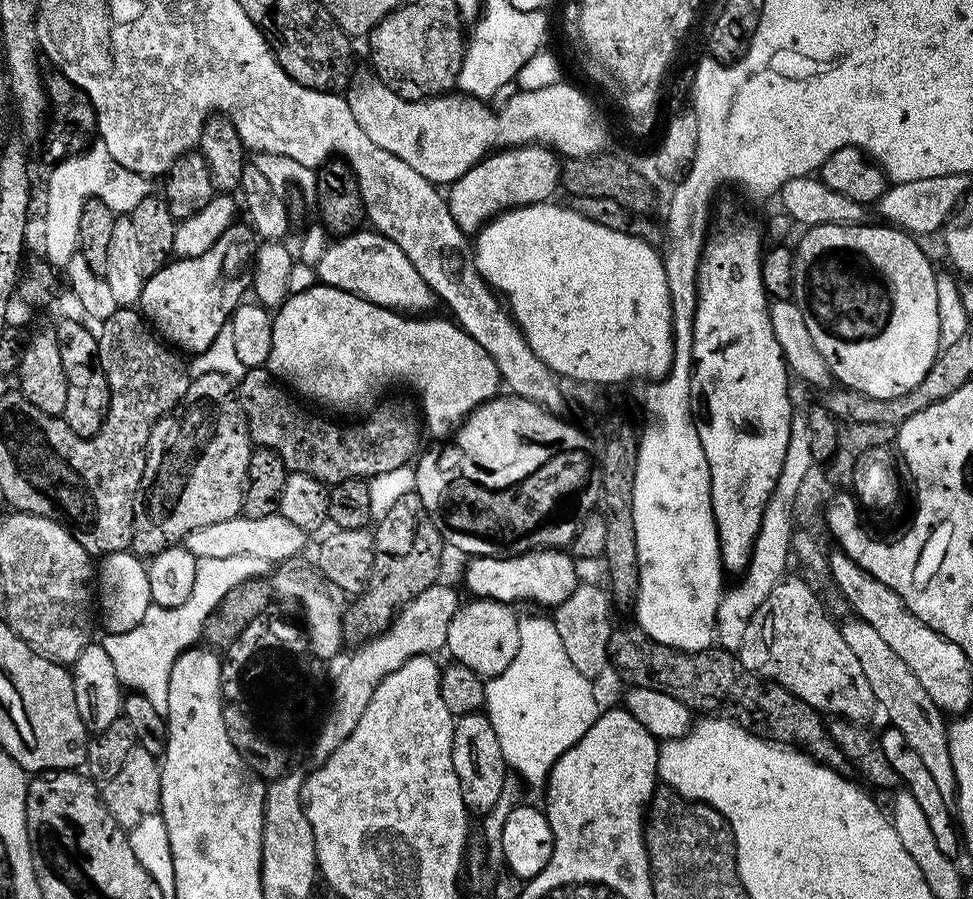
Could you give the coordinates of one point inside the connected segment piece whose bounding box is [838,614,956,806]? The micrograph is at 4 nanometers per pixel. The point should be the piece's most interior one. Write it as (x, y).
(910, 710)

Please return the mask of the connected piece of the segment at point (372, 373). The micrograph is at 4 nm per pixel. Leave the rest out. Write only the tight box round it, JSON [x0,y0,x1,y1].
[266,282,502,437]

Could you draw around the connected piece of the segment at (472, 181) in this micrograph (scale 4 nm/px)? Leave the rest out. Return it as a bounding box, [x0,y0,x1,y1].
[446,143,562,236]

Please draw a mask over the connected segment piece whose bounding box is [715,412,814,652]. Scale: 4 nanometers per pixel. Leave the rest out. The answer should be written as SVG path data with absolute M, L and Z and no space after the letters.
M796 412L792 415L790 442L787 443L786 458L783 459L782 472L779 474L778 482L775 483L775 488L771 492L770 498L767 500L766 510L763 511L762 522L758 532L758 538L755 539L755 544L752 547L751 558L748 560L748 565L744 573L739 577L740 582L732 587L732 585L721 596L718 614L716 615L716 634L715 639L719 647L725 648L728 651L736 652L739 650L746 632L746 626L751 620L751 616L756 609L766 600L768 594L779 583L785 572L787 571L786 564L790 561L791 553L791 538L794 531L794 498L796 498L797 489L807 471L813 463L812 455L810 454L810 442L807 441L806 433L806 418L804 413Z

